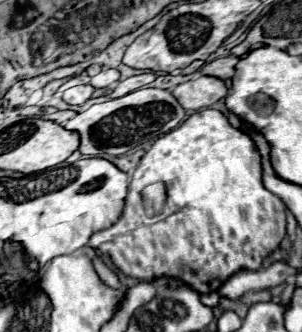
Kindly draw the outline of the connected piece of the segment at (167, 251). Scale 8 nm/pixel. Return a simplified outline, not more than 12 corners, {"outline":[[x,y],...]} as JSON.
{"outline":[[220,110],[160,136],[120,220],[140,190],[164,182],[160,222],[89,245],[216,292],[286,236],[262,158]]}

